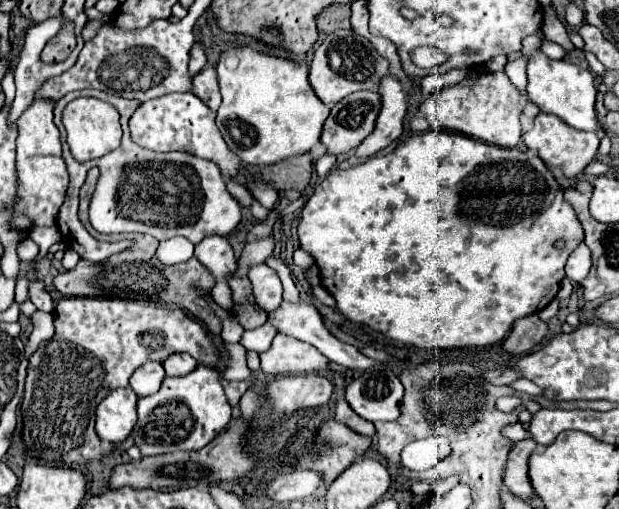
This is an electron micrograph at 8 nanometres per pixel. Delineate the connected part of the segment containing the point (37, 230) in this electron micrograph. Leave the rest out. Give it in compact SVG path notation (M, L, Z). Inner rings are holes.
M57 225L50 227L35 227L30 230L29 237L39 246L39 253L35 260L31 263L33 267L48 253L49 248L58 242L62 235Z

